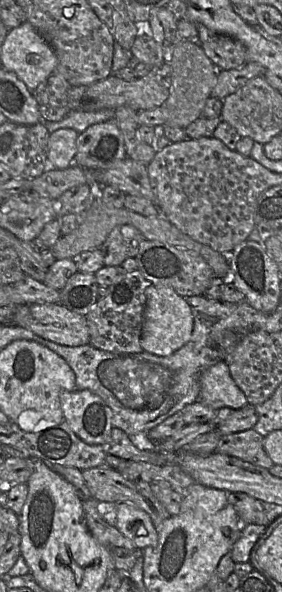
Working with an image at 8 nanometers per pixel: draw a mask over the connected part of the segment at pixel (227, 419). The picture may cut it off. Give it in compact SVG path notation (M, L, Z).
M247 404L240 409L223 407L217 410L215 418L210 422L212 431L220 436L252 429L258 421L255 406Z

